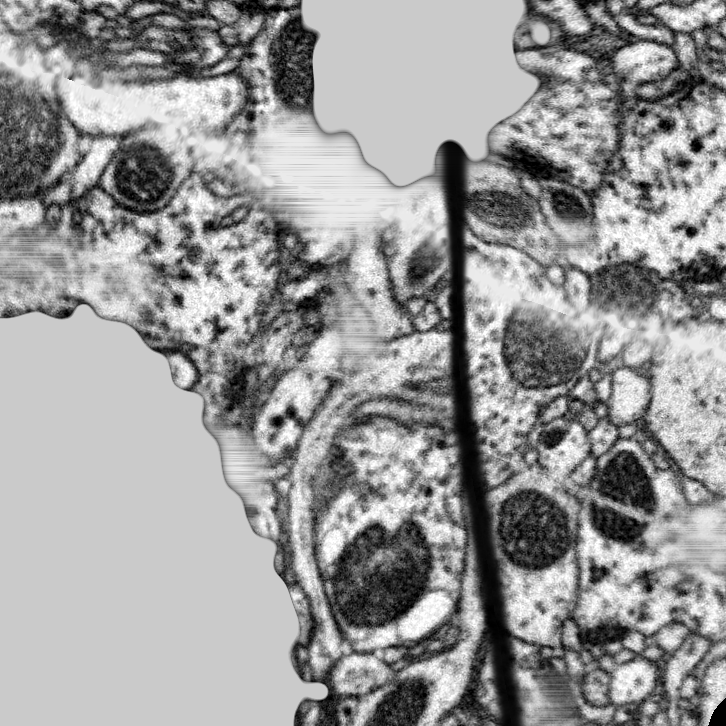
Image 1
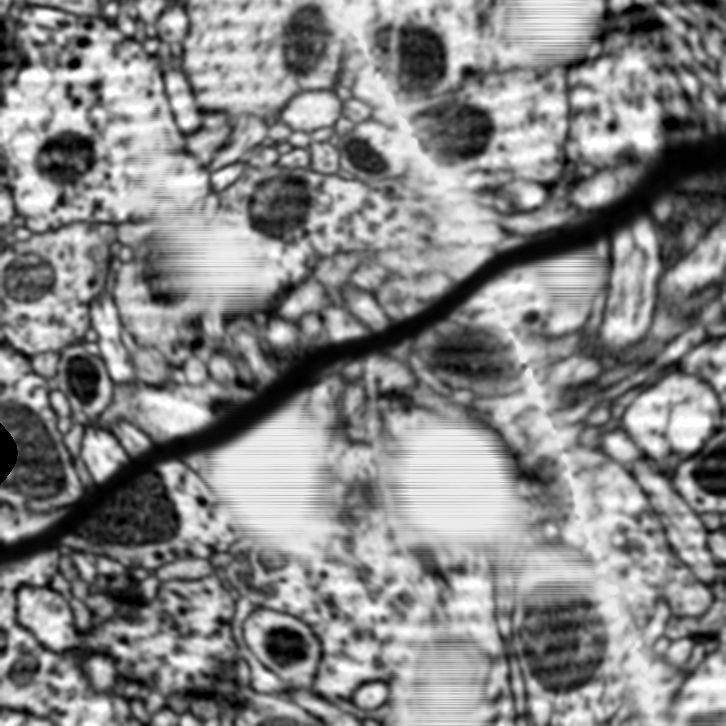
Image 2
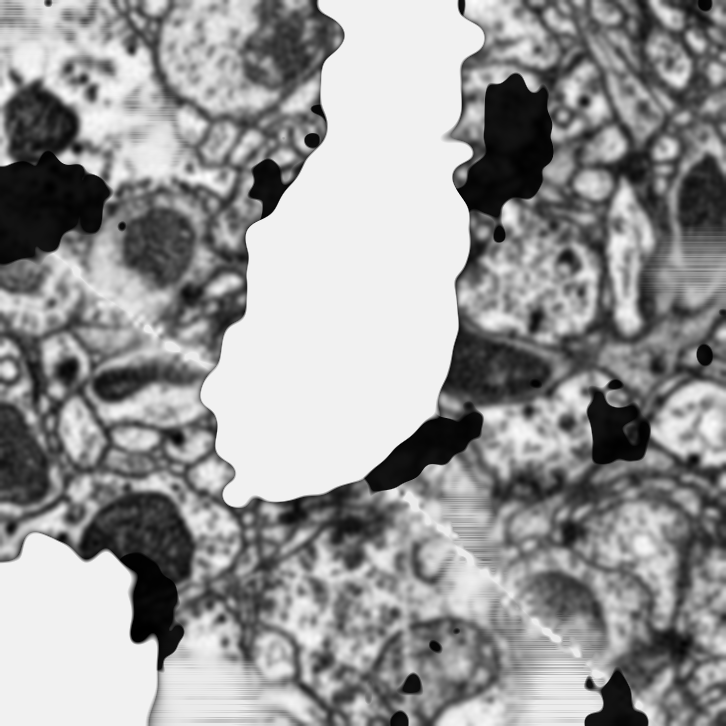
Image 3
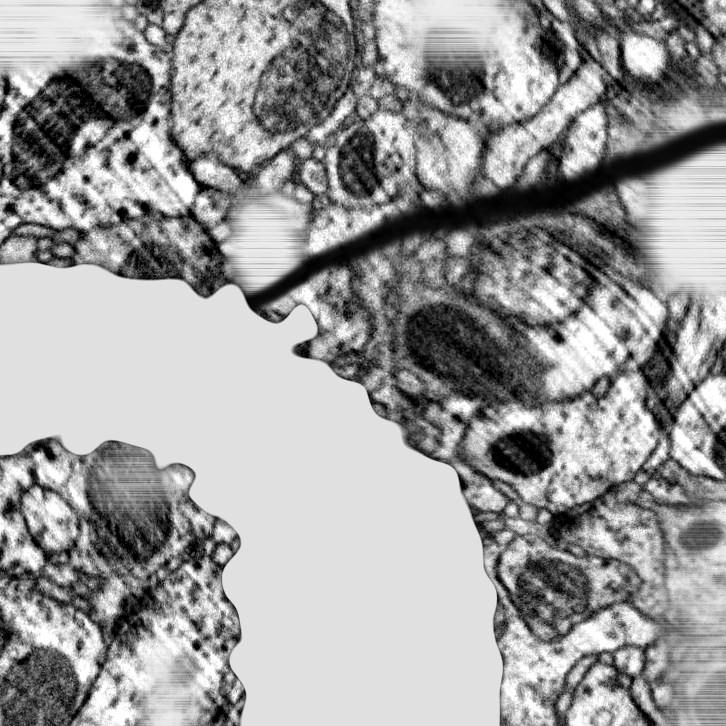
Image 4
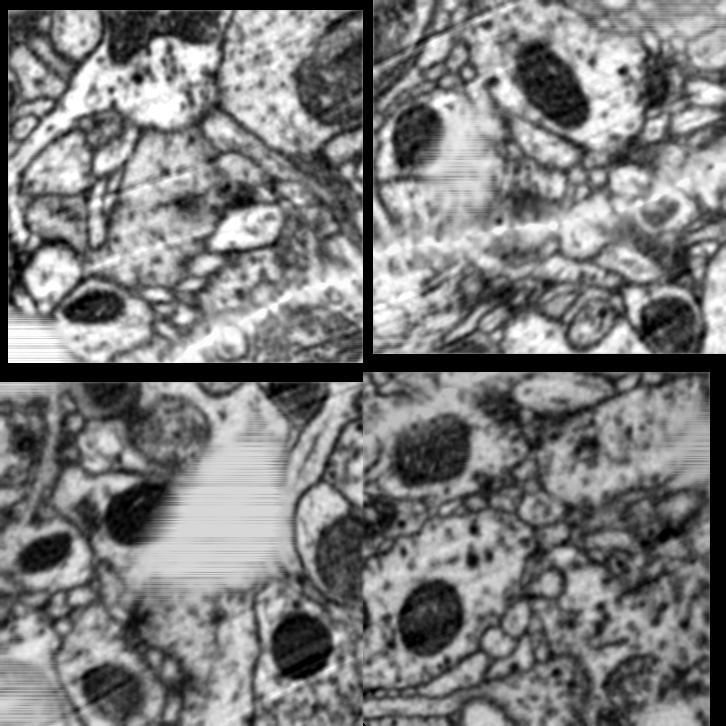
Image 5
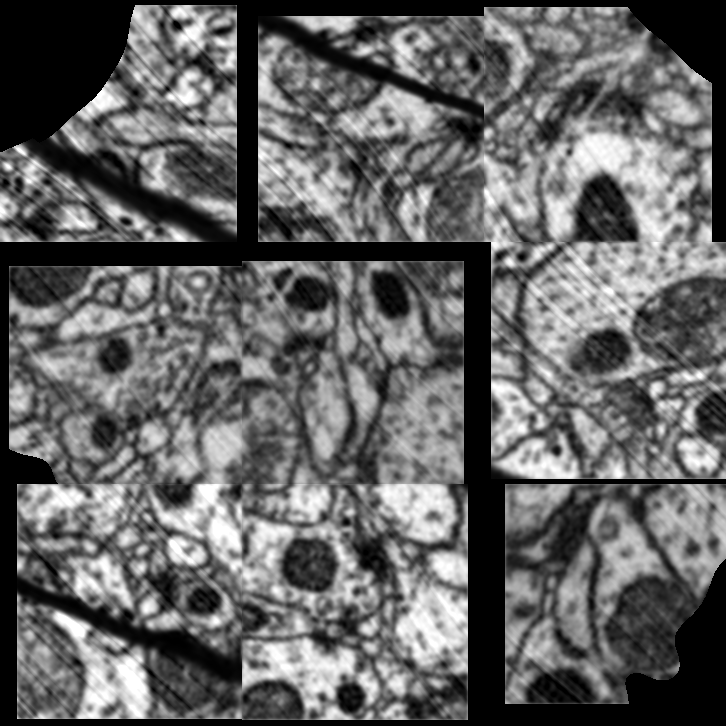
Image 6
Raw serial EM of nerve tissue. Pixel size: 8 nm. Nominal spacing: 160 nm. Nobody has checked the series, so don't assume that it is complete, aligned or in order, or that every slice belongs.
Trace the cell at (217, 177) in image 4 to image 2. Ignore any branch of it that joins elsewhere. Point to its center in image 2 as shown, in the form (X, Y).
(189, 121)

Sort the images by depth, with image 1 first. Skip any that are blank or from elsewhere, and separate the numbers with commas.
1, 2, 3, 4, 5, 6

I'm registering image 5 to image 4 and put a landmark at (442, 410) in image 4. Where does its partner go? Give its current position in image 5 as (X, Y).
(88, 450)

